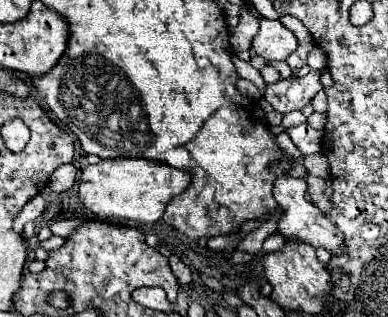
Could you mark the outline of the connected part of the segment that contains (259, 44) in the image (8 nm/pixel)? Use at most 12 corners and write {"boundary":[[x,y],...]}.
{"boundary":[[262,19],[252,49],[286,59],[298,41],[280,21]]}

